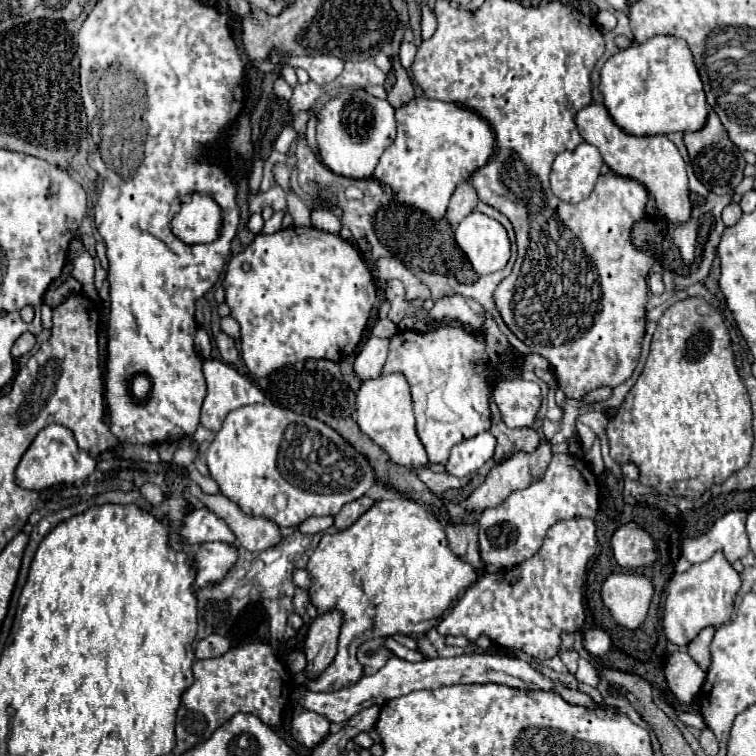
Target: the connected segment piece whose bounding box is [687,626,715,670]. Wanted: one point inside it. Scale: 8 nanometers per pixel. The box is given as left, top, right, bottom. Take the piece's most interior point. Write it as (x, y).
(698, 649)

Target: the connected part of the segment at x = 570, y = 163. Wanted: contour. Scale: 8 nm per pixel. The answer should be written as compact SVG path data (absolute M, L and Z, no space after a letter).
M581 142L575 150L563 152L555 158L551 168L551 190L563 202L585 200L599 178L603 158L599 150Z

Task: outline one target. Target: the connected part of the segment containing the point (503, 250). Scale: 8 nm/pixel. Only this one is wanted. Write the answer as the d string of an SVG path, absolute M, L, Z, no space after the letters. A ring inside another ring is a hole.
M471 212L457 226L455 240L479 276L503 270L509 260L509 236L505 228L481 212Z

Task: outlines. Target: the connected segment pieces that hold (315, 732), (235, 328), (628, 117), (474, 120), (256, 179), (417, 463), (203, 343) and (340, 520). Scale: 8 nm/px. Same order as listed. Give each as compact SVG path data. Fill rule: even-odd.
M303 710L301 714L297 714L293 718L291 734L293 734L293 738L297 742L305 744L307 748L313 748L327 736L329 726L331 726L331 722L325 716L309 712L309 710Z
M225 316L221 318L221 332L225 332L231 338L239 338L239 324L231 316Z
M659 34L649 38L645 44L633 44L619 54L611 56L601 68L599 90L605 98L605 106L613 116L615 124L633 136L653 136L653 134L671 134L671 132L695 132L707 124L709 106L705 100L703 84L693 62L693 54L685 40Z
M425 96L413 98L409 104L397 108L395 120L397 138L383 152L373 176L381 184L391 186L401 202L427 212L431 218L443 218L455 186L469 180L495 154L491 128L483 118L457 104L429 100Z
M256 159L253 162L251 174L249 178L249 185L250 185L250 193L256 194L259 191L260 183L263 177L263 165L264 162L261 159Z
M381 374L379 378L367 378L357 392L357 424L375 444L379 444L389 458L405 468L425 468L429 464L425 448L415 432L415 418L411 408L411 390L403 374Z
M197 330L195 348L197 348L197 352L199 352L201 358L205 358L205 360L209 358L209 354L211 354L211 344L209 344L209 336L207 336L205 330Z
M361 496L359 500L345 504L345 506L341 508L341 512L335 516L335 526L337 526L337 530L345 530L345 528L349 528L351 524L355 524L357 518L363 516L371 506L373 506L373 500L371 500L369 496Z

